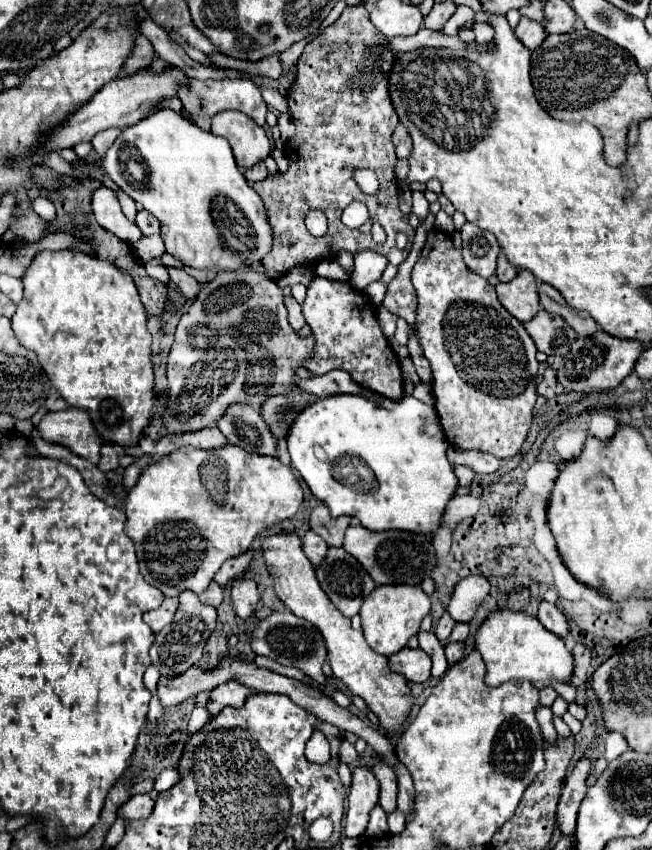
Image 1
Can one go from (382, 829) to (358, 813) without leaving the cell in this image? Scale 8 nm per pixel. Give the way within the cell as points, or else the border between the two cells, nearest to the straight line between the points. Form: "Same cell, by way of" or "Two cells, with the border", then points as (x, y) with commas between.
Two cells, with the border (365, 837), (365, 832), (369, 823), (370, 813), (372, 812), (372, 809), (377, 804), (379, 804)

